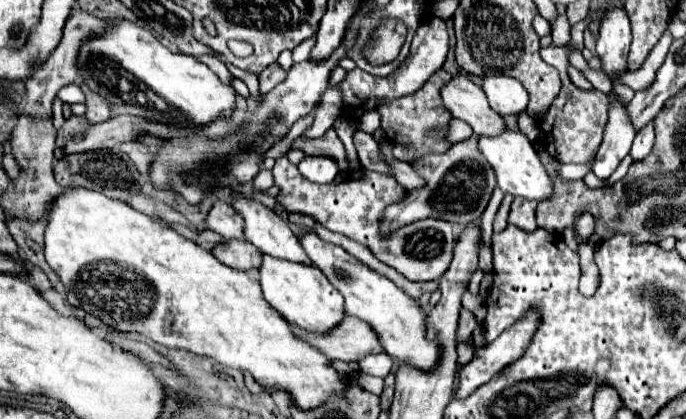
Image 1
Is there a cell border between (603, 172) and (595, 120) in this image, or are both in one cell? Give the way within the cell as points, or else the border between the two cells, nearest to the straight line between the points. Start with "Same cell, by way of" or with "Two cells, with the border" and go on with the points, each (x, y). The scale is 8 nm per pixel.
Two cells, with the border (592, 170), (592, 166), (594, 165), (598, 148), (602, 143), (604, 128), (608, 121), (609, 101)

